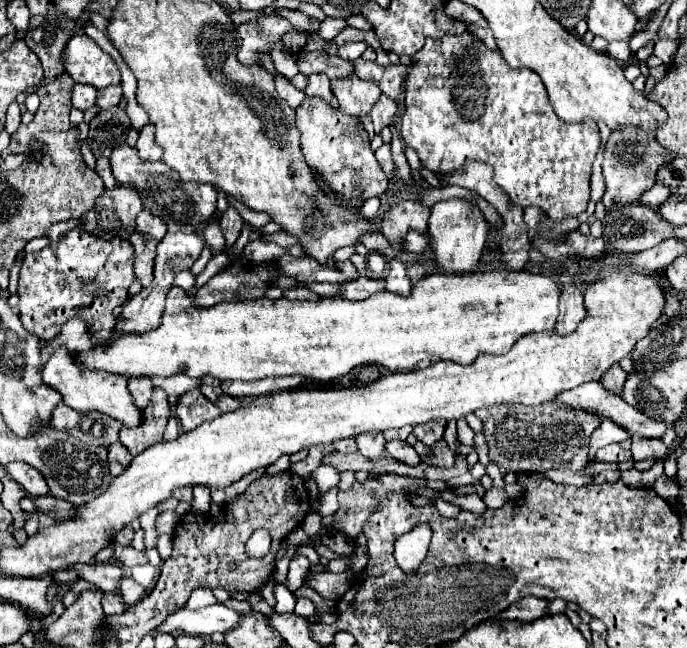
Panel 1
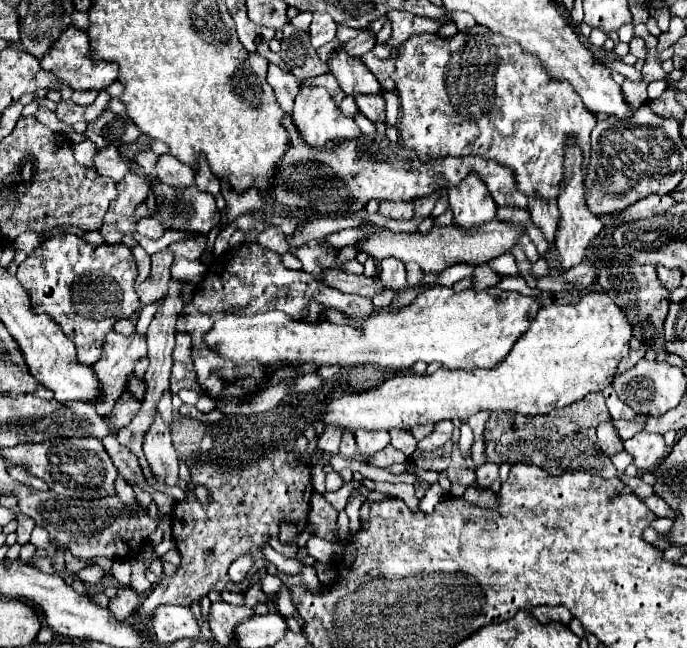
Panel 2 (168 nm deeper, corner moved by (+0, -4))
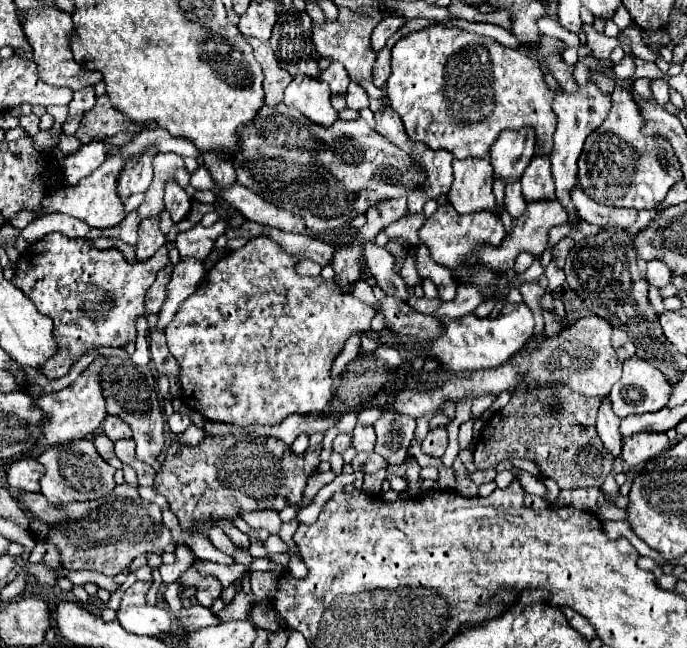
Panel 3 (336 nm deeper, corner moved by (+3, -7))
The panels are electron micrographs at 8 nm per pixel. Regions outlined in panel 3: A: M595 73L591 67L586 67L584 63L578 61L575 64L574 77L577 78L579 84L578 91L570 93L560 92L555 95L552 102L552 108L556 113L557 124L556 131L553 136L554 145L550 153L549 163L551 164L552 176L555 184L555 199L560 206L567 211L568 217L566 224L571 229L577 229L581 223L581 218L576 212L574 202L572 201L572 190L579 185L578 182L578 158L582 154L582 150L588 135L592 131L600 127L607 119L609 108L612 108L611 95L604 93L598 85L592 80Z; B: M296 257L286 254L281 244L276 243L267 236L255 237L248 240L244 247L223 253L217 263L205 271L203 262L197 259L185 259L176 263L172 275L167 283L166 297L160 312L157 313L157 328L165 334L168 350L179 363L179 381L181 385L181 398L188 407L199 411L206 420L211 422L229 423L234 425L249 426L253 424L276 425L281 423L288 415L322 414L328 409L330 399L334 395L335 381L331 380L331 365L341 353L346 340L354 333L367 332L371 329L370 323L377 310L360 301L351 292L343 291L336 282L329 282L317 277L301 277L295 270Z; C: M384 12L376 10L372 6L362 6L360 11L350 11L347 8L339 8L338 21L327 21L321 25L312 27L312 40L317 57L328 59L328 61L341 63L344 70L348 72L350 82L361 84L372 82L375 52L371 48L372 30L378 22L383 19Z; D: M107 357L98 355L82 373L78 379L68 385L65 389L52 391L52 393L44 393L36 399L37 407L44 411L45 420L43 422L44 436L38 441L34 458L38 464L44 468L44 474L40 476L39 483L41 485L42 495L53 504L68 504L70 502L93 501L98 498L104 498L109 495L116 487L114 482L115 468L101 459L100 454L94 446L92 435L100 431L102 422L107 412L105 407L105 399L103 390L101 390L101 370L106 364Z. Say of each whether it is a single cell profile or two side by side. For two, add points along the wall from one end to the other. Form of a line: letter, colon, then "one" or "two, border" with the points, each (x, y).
A: one
B: two, border (205, 271), (199, 281), (199, 285), (177, 307), (177, 311), (165, 326), (164, 331)
C: one
D: two, border (91, 437), (87, 436), (66, 442), (56, 442), (53, 445), (39, 449)

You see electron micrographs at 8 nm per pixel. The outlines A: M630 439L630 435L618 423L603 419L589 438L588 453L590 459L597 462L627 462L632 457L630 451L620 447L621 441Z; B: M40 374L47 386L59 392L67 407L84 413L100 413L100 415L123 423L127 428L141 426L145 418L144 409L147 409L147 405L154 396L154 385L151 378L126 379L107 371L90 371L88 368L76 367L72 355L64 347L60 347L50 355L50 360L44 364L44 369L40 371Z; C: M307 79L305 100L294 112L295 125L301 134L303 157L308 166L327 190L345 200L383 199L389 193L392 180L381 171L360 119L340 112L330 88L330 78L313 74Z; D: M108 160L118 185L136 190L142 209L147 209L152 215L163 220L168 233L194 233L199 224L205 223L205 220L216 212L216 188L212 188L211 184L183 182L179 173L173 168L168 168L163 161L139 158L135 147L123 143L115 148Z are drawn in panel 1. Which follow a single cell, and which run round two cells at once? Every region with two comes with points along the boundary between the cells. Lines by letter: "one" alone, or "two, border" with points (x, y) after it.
A: two, border (618, 444), (614, 442), (603, 445), (595, 452), (593, 459)
B: two, border (128, 379), (127, 388), (134, 402), (143, 409)
C: two, border (306, 97), (322, 98), (337, 109)
D: one

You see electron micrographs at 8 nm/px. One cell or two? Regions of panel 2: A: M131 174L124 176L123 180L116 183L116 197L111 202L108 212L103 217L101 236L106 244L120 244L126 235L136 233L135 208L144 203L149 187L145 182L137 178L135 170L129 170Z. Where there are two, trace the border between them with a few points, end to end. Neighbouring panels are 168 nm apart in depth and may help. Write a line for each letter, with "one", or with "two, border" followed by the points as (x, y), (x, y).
A: one

